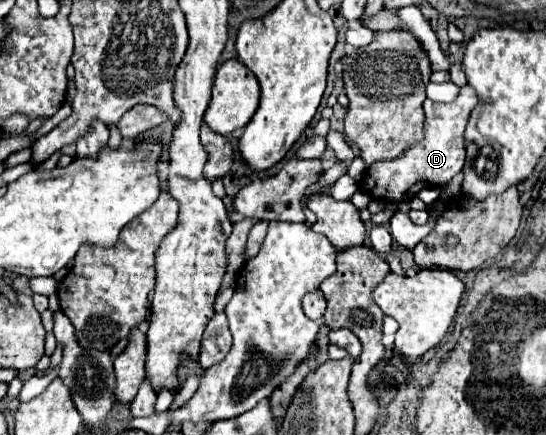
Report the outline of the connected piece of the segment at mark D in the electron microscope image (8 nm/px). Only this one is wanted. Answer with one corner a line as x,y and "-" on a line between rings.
470,85
462,87
460,95
450,103
436,103
436,101
426,99
424,101
426,125
424,125
422,143
418,143
418,147
412,147
406,155
398,159
380,161
368,167
360,181
360,191
368,193
372,199
382,201
382,203
390,203
390,201
402,203
416,197
424,187
446,185
454,175
462,171
464,157
466,157
464,155
464,127
476,103
478,99

